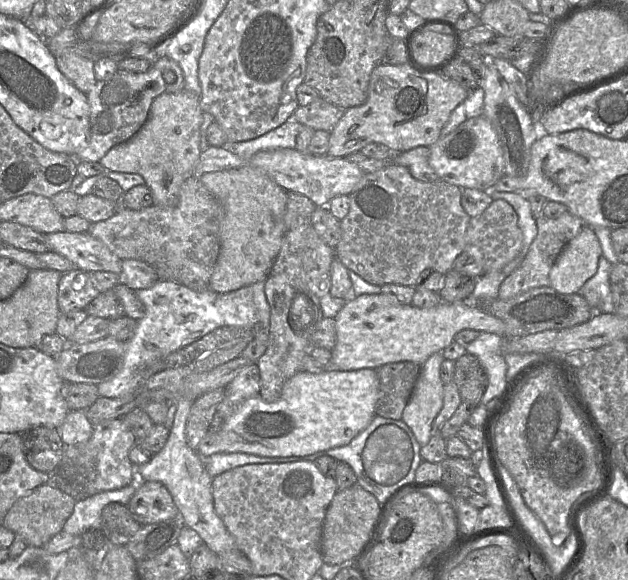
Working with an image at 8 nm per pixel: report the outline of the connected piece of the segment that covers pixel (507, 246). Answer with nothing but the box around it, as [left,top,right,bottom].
[464,199,523,273]

